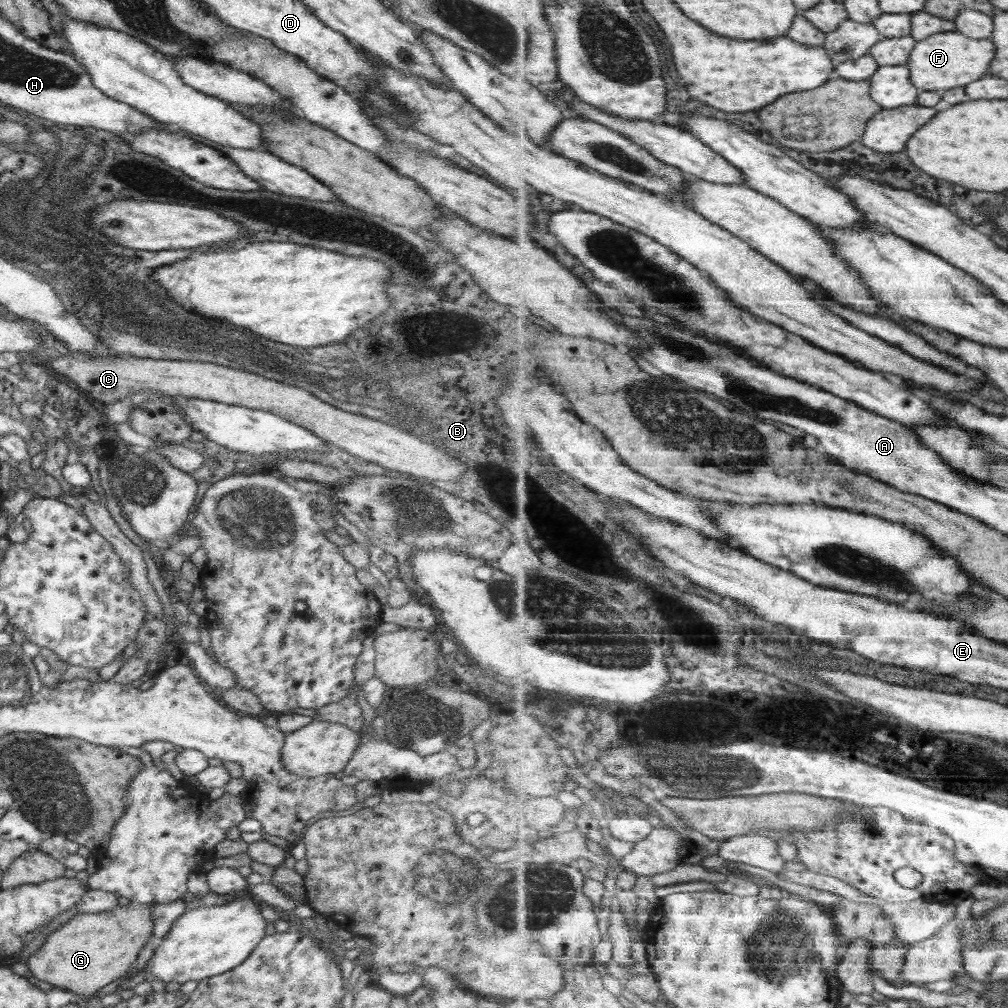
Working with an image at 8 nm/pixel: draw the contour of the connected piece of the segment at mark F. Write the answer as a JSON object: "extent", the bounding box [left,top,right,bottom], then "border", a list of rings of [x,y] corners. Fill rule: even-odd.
{"extent":[908,31,998,93],"border":[[[954,31],[940,32],[926,40],[917,41],[908,64],[913,73],[913,83],[918,86],[921,93],[926,93],[968,86],[968,84],[984,78],[998,52],[998,47],[992,40],[976,40],[960,31]]]}

